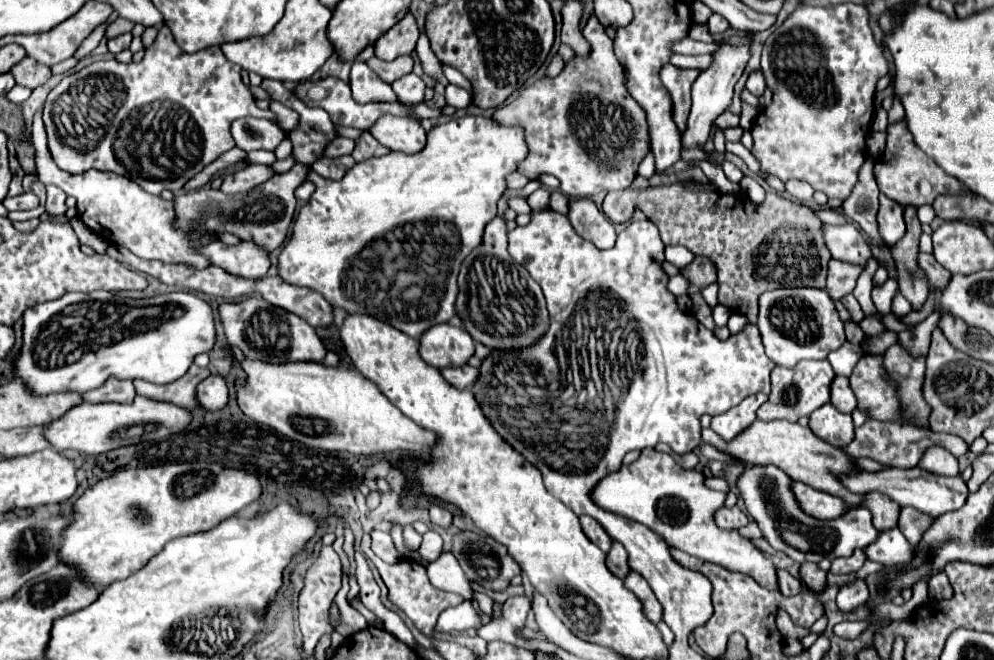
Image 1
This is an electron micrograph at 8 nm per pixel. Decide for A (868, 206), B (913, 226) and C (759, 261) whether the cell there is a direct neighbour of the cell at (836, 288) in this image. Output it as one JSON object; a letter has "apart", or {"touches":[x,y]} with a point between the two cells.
{"A":"apart","B":"apart","C":{"touches":[827,272]}}

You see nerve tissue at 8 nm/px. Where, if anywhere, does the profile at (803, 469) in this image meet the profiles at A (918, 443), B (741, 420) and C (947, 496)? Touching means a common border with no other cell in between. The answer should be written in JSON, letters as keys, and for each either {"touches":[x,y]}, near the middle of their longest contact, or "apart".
{"A":{"touches":[847,453]},"B":{"touches":[734,436]},"C":{"touches":[845,485]}}

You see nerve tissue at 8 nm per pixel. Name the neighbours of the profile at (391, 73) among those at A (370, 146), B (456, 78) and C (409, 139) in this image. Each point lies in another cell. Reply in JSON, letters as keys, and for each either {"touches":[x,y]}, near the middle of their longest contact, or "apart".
{"A":"apart","B":"apart","C":"apart"}

